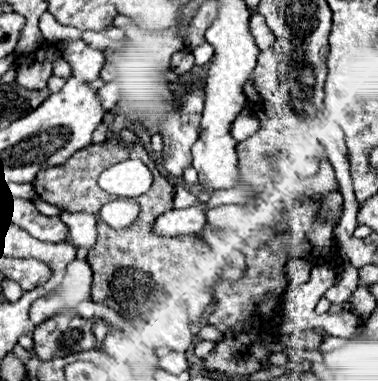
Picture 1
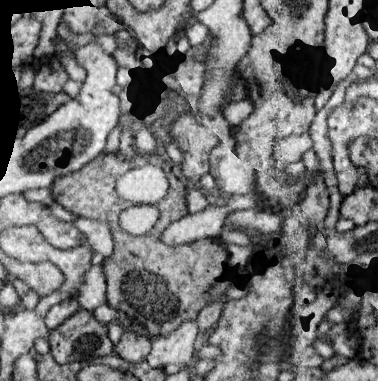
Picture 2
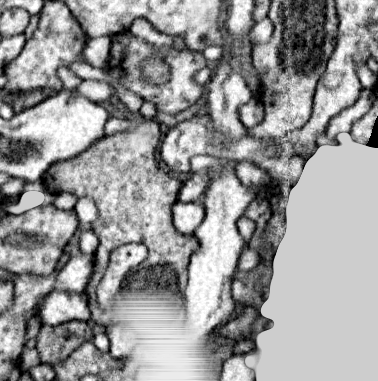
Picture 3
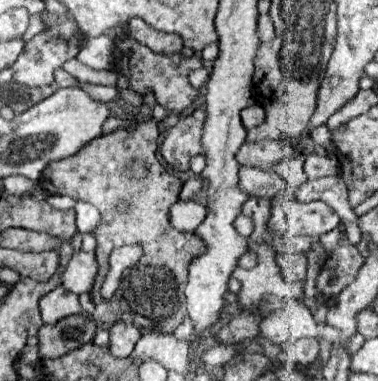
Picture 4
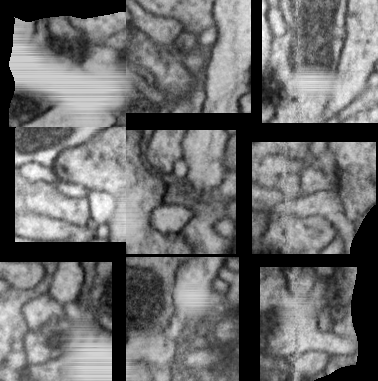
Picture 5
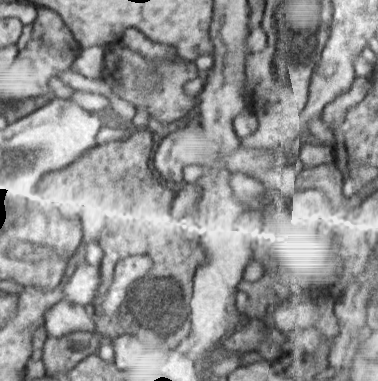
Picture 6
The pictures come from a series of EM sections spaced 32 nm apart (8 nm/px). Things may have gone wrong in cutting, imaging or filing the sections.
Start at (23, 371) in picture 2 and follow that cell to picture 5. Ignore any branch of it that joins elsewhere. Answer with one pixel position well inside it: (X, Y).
(9, 378)

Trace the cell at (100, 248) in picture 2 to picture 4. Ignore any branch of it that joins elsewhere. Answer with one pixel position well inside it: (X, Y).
(88, 217)

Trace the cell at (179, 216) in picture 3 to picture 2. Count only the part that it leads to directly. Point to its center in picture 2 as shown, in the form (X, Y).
(207, 224)

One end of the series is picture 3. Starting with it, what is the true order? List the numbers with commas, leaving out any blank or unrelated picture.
3, 6, 4, 5, 1, 2

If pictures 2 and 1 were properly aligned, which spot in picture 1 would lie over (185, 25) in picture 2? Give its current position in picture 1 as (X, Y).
(189, 43)

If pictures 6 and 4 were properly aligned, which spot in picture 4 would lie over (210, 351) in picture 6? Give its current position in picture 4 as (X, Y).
(205, 339)

